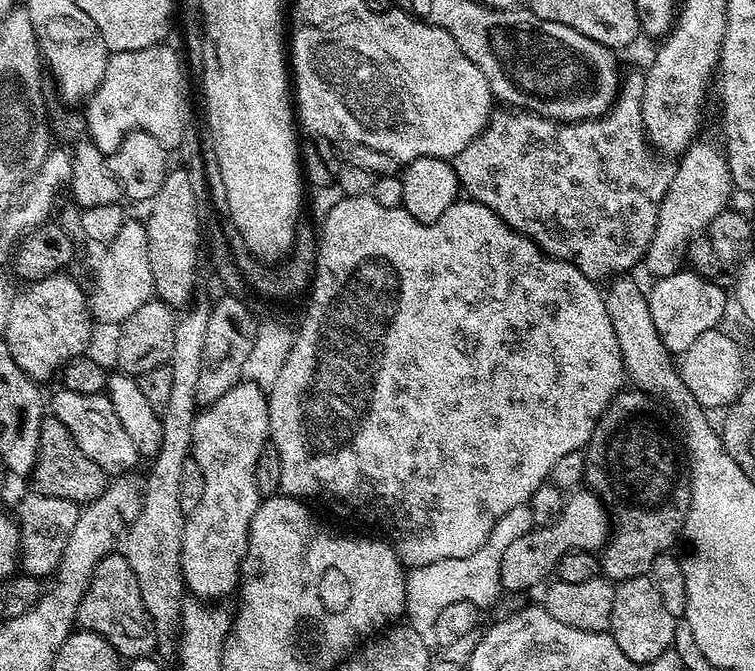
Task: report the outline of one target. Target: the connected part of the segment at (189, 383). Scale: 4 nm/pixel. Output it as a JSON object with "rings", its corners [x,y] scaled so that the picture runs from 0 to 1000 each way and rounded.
{"rings":[[[274,452],[272,455],[262,453],[250,458],[242,466],[245,471],[240,469],[233,478],[230,516],[228,517],[228,535],[225,538],[225,547],[230,557],[228,584],[225,599],[220,599],[212,621],[215,629],[215,671],[209,671],[209,677],[200,687],[201,699],[197,700],[196,712],[191,721],[188,720],[185,757],[181,760],[180,768],[174,770],[171,781],[175,782],[170,787],[170,800],[166,802],[164,817],[162,817],[162,827],[172,838],[172,849],[177,849],[177,861],[183,861],[183,879],[188,885],[188,897],[201,923],[207,952],[212,957],[217,957],[217,954],[232,955],[234,952],[238,908],[246,897],[244,861],[238,857],[238,821],[241,820],[241,796],[244,794],[244,776],[246,773],[238,747],[241,694],[252,683],[254,671],[254,636],[262,618],[260,599],[262,551],[268,548],[268,510],[273,510],[273,486],[275,484],[275,466],[278,463]]]}

